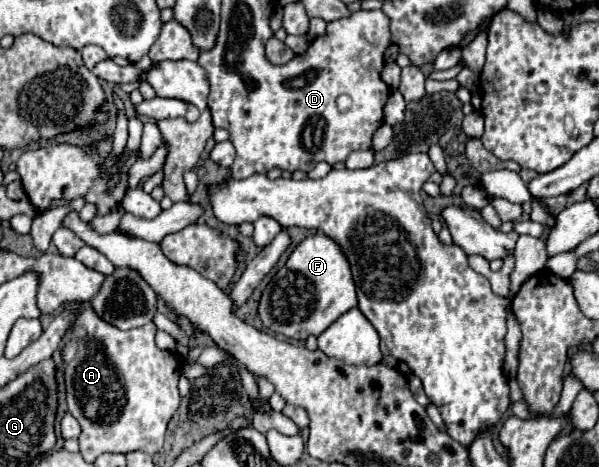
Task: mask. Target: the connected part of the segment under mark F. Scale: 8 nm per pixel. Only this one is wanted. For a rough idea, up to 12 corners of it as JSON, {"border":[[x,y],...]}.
{"border":[[316,233],[266,285],[258,315],[304,341],[352,307],[334,239]]}

